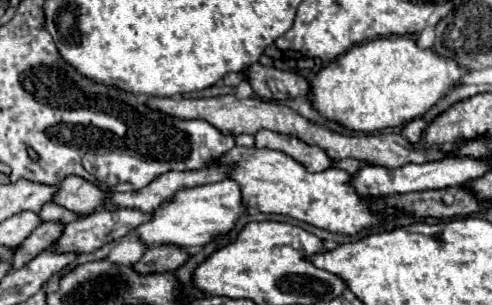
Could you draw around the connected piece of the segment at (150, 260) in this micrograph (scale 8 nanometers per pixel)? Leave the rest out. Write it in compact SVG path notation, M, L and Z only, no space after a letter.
M152 245L146 249L146 253L142 255L142 259L138 263L134 263L134 271L148 275L148 273L166 273L166 271L176 271L184 261L188 259L188 255L174 247L174 245Z

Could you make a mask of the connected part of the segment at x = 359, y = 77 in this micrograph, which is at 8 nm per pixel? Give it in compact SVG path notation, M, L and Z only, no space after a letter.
M382 37L354 45L344 55L308 77L310 89L306 97L324 119L338 123L354 133L372 133L398 127L424 115L448 89L454 87L454 81L462 75L466 75L466 69L458 67L456 61L444 59L430 49L418 49L410 37Z

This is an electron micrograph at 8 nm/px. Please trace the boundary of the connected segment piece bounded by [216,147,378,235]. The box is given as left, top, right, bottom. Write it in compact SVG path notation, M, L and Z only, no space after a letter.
M234 147L228 151L228 155L224 155L224 159L216 159L216 165L232 167L228 177L240 183L240 191L244 191L244 207L248 209L288 215L308 225L344 235L356 235L362 229L378 223L378 217L370 211L370 203L356 195L348 185L350 175L346 171L328 169L310 173L292 157L280 151L258 147Z

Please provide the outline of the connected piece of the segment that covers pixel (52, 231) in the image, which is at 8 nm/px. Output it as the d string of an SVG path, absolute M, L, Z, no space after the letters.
M42 223L40 227L36 227L36 231L32 231L32 235L28 235L28 239L18 245L20 251L16 251L16 259L12 259L12 269L20 269L46 247L50 247L60 237L62 229L62 223Z

